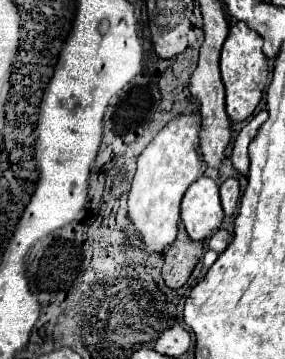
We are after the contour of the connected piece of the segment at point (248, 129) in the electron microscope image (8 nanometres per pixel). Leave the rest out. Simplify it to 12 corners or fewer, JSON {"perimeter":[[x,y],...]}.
{"perimeter":[[259,111],[239,131],[231,161],[233,167],[247,175],[247,147],[255,137],[267,111]]}

